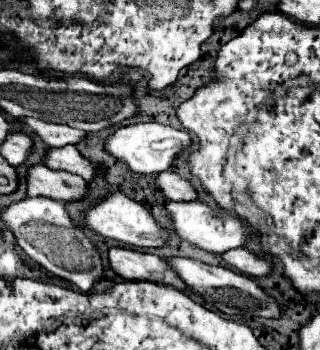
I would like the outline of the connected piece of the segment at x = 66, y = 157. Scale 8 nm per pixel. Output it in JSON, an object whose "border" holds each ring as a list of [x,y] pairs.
{"border":[[[65,146],[65,148],[51,148],[45,156],[45,164],[49,168],[55,170],[63,170],[63,172],[73,172],[79,174],[81,178],[85,178],[87,182],[93,182],[101,170],[97,164],[89,162],[85,156],[81,156],[81,152],[75,146]]]}

